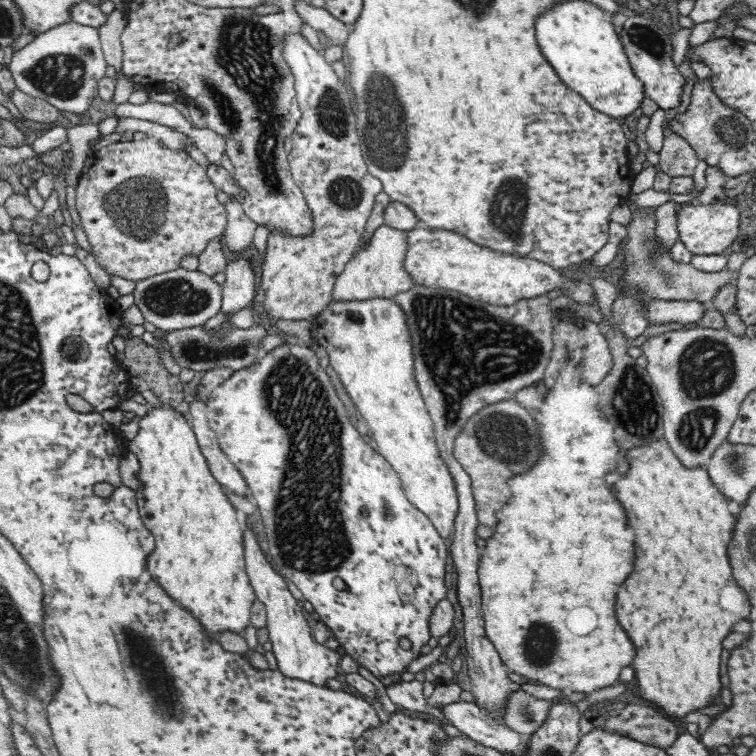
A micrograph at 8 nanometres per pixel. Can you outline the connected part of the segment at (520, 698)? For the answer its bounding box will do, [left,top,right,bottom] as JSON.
[503,684,552,735]

